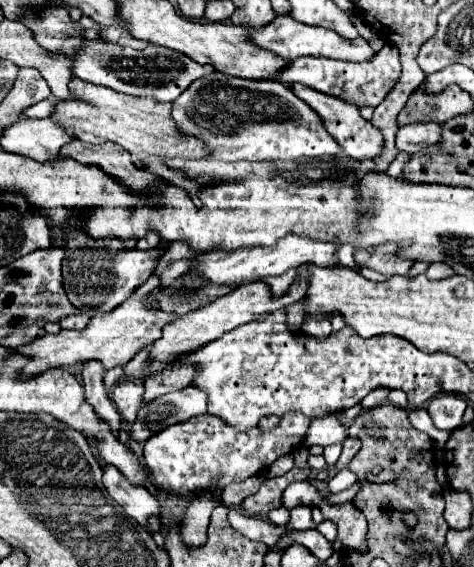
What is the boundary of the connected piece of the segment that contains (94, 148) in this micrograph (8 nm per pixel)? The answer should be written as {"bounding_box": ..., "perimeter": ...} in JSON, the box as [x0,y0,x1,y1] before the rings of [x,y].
{"bounding_box":[61,138,157,190],"perimeter":[[[73,138],[73,142],[67,142],[65,146],[61,146],[61,156],[77,158],[79,162],[97,164],[107,174],[121,178],[121,182],[129,182],[129,186],[133,186],[133,190],[141,190],[141,188],[157,190],[155,174],[151,174],[147,170],[139,170],[131,162],[131,156],[115,142],[87,144],[87,142]]]}

